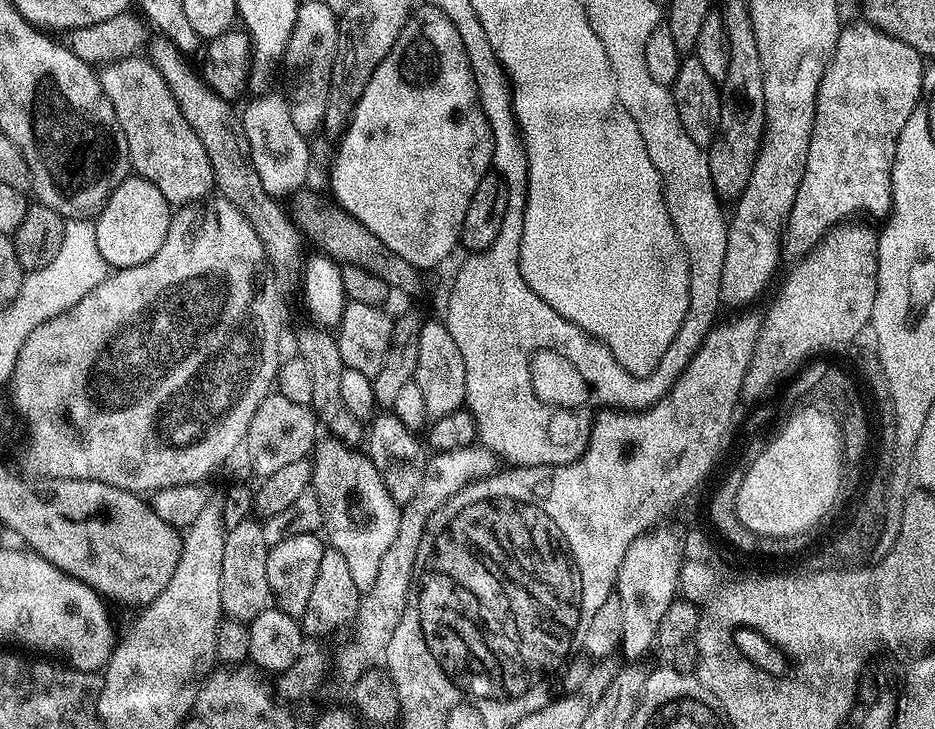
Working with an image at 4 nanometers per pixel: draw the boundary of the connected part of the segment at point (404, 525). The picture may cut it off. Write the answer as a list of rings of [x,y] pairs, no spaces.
[[[473,446],[462,450],[446,450],[429,455],[426,474],[422,474],[422,486],[414,493],[414,498],[406,502],[400,509],[398,534],[394,534],[394,542],[390,542],[386,554],[382,554],[382,562],[378,565],[374,586],[360,597],[360,608],[356,611],[354,627],[351,629],[352,640],[348,640],[334,652],[334,672],[340,675],[340,684],[344,690],[350,690],[358,678],[368,670],[377,667],[383,661],[386,650],[390,646],[390,638],[394,638],[394,630],[398,630],[398,622],[408,605],[408,594],[412,590],[414,574],[414,558],[418,554],[418,542],[422,542],[422,534],[426,530],[426,522],[451,496],[458,490],[483,476],[497,471],[498,460],[489,448]]]

